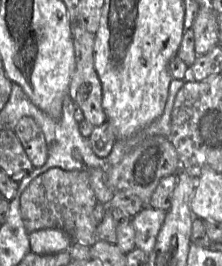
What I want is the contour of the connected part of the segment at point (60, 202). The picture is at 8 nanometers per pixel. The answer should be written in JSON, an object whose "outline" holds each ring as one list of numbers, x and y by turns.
{"outline":[[51,168,35,178,24,190,20,199,20,213,28,234,46,228,64,230,72,242,89,247,97,241,98,222,94,217,97,204,95,193,86,171,66,171]]}

